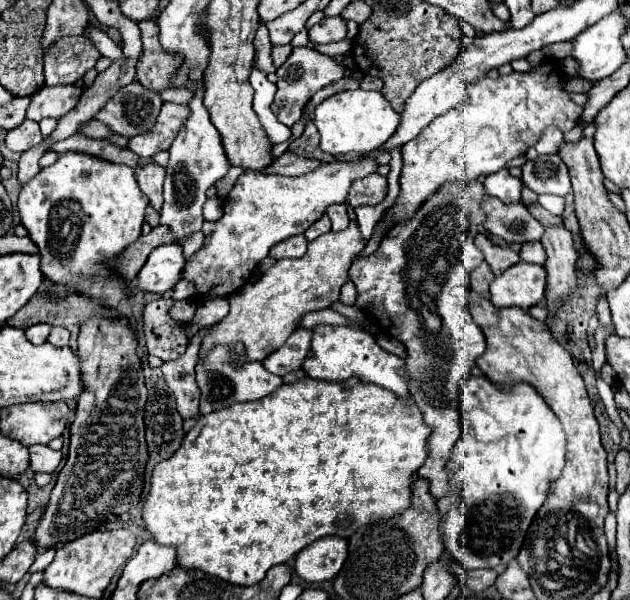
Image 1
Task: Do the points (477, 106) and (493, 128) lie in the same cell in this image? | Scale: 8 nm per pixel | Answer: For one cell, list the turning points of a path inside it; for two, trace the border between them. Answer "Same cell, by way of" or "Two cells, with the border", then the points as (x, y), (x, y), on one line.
Same cell, by way of (486, 118)

